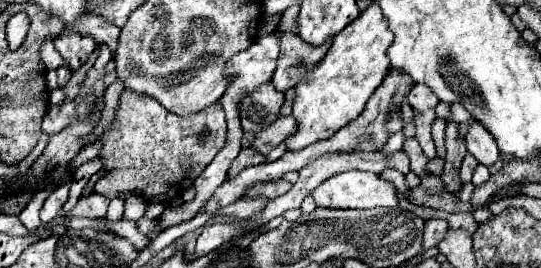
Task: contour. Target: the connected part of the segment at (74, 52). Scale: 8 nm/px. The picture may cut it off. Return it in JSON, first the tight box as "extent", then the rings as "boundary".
{"extent":[56,34,96,72],"boundary":[[[70,34],[70,36],[58,36],[56,38],[56,50],[62,54],[64,64],[76,72],[94,52],[96,42],[90,36],[78,36],[78,34]]]}

